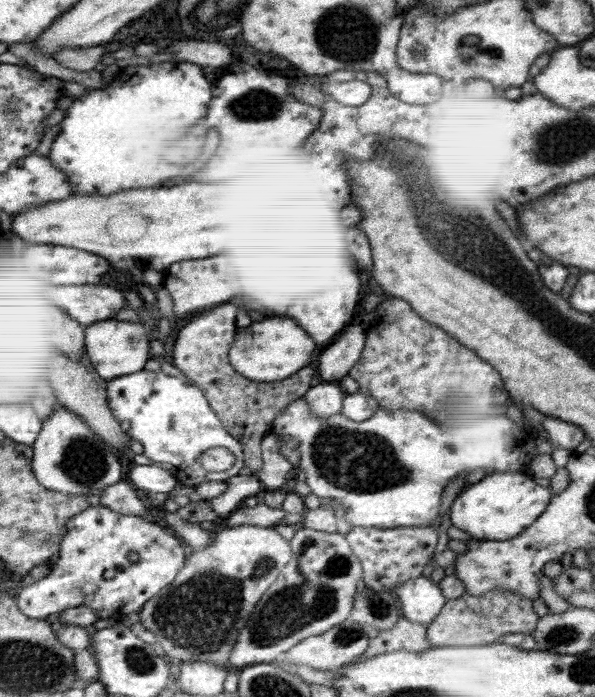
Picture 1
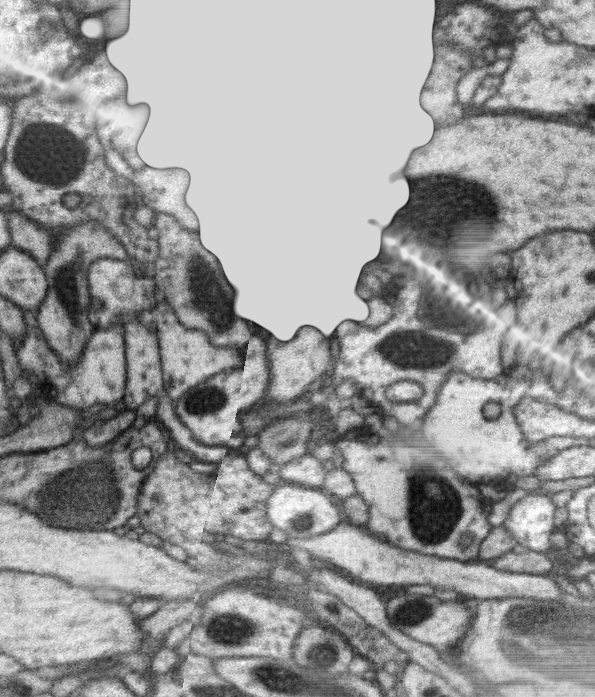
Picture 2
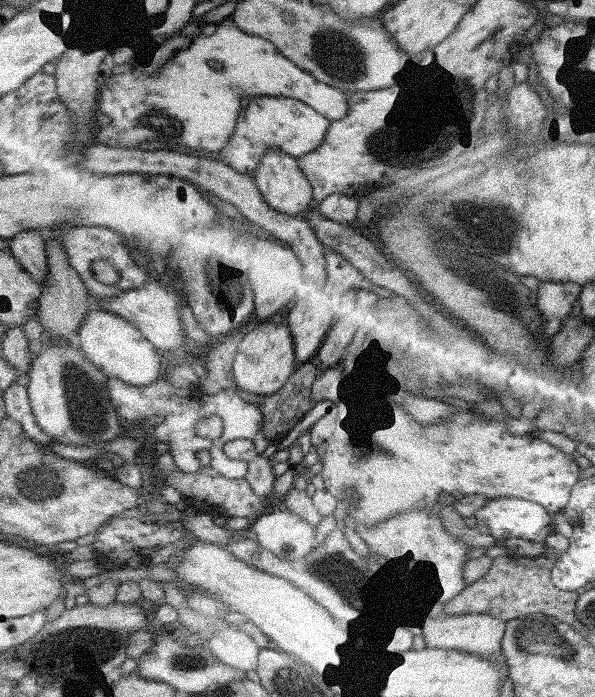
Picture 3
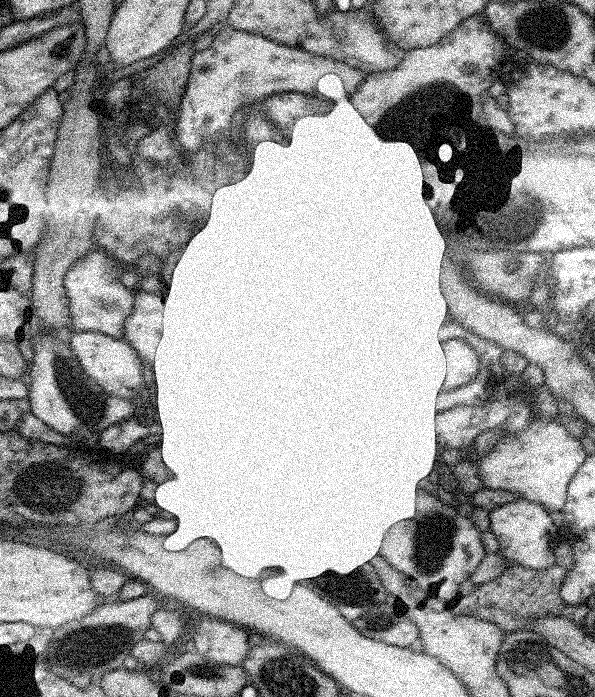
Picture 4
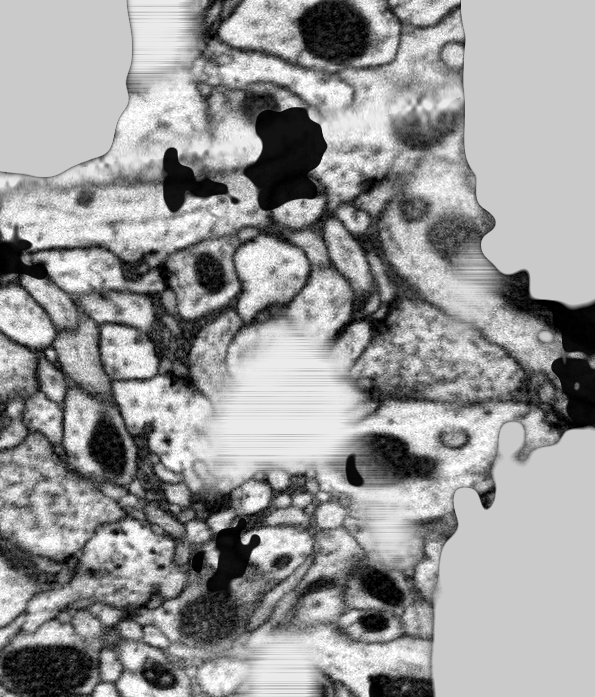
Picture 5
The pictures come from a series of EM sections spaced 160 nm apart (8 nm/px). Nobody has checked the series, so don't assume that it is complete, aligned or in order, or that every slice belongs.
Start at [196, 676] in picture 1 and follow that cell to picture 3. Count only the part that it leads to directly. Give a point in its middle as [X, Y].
[233, 648]

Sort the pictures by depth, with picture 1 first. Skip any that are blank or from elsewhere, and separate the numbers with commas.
1, 5, 3, 4, 2

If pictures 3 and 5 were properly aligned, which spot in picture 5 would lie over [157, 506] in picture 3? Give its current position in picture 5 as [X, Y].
[155, 516]

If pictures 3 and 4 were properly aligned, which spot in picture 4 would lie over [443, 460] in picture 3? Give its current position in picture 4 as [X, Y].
[454, 462]

